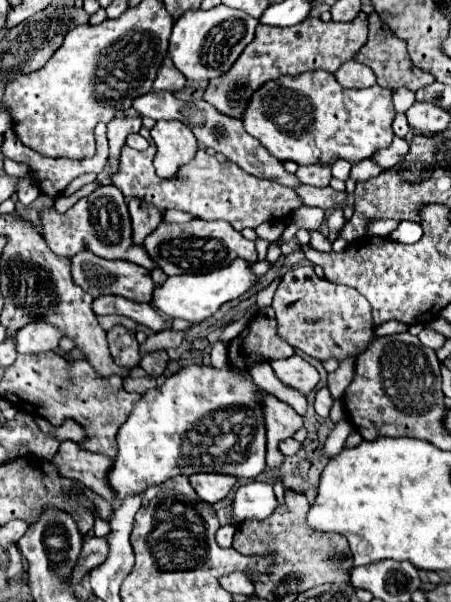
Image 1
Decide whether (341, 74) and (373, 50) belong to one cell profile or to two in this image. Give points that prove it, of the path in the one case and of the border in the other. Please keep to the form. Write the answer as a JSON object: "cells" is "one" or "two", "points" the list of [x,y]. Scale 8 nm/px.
{"cells":"two","points":[[354,60],[372,69],[376,74],[377,84]]}

